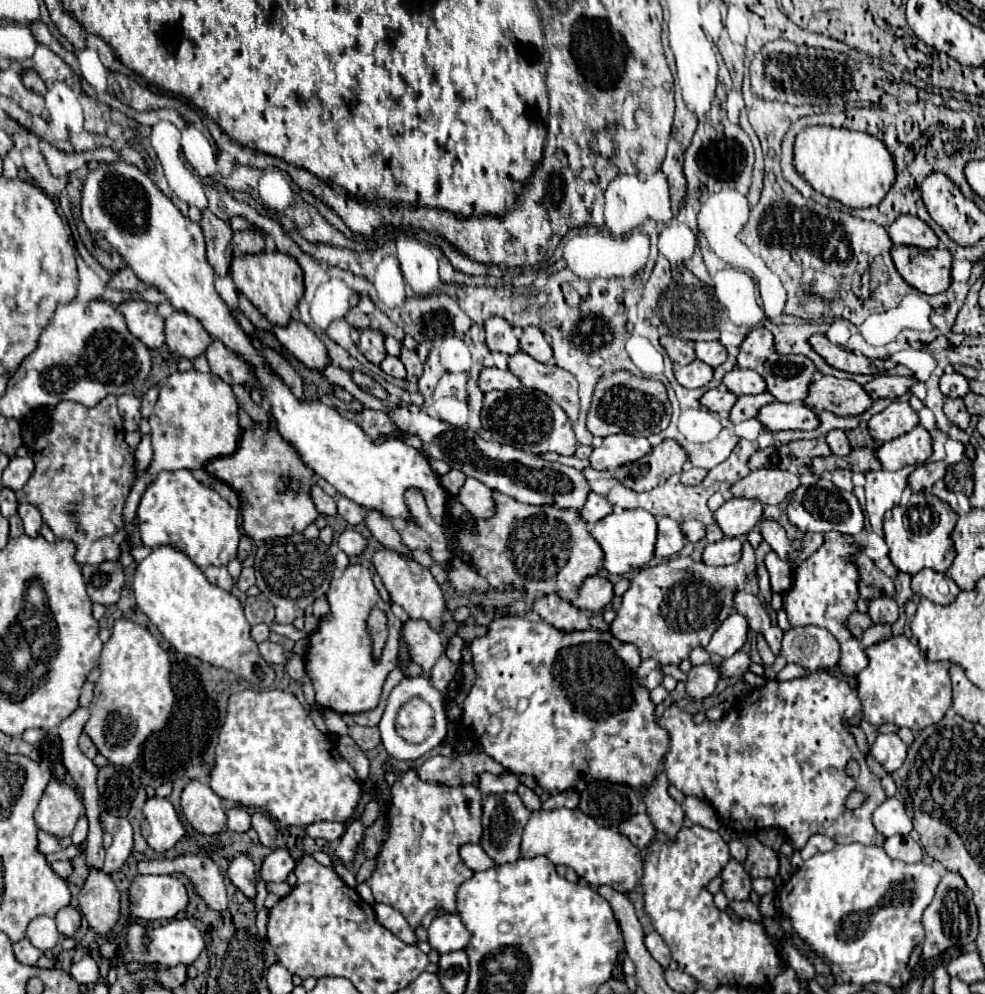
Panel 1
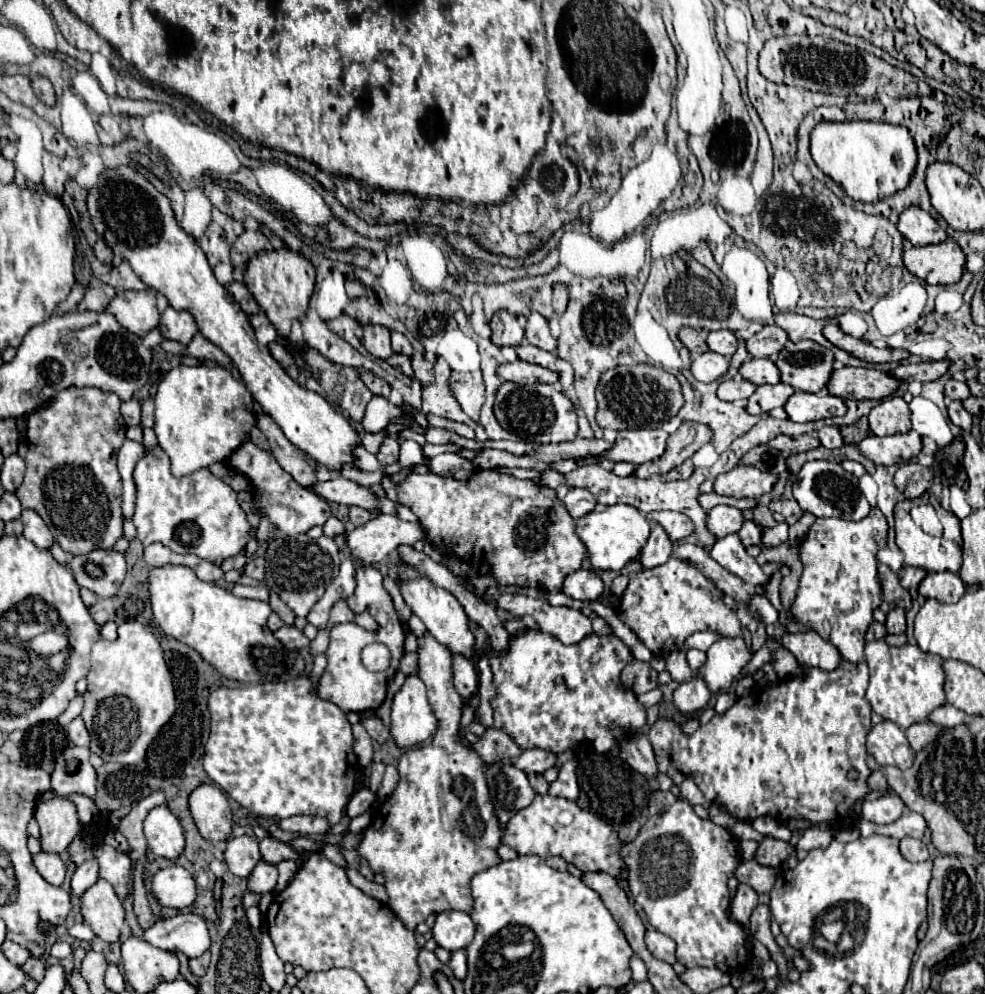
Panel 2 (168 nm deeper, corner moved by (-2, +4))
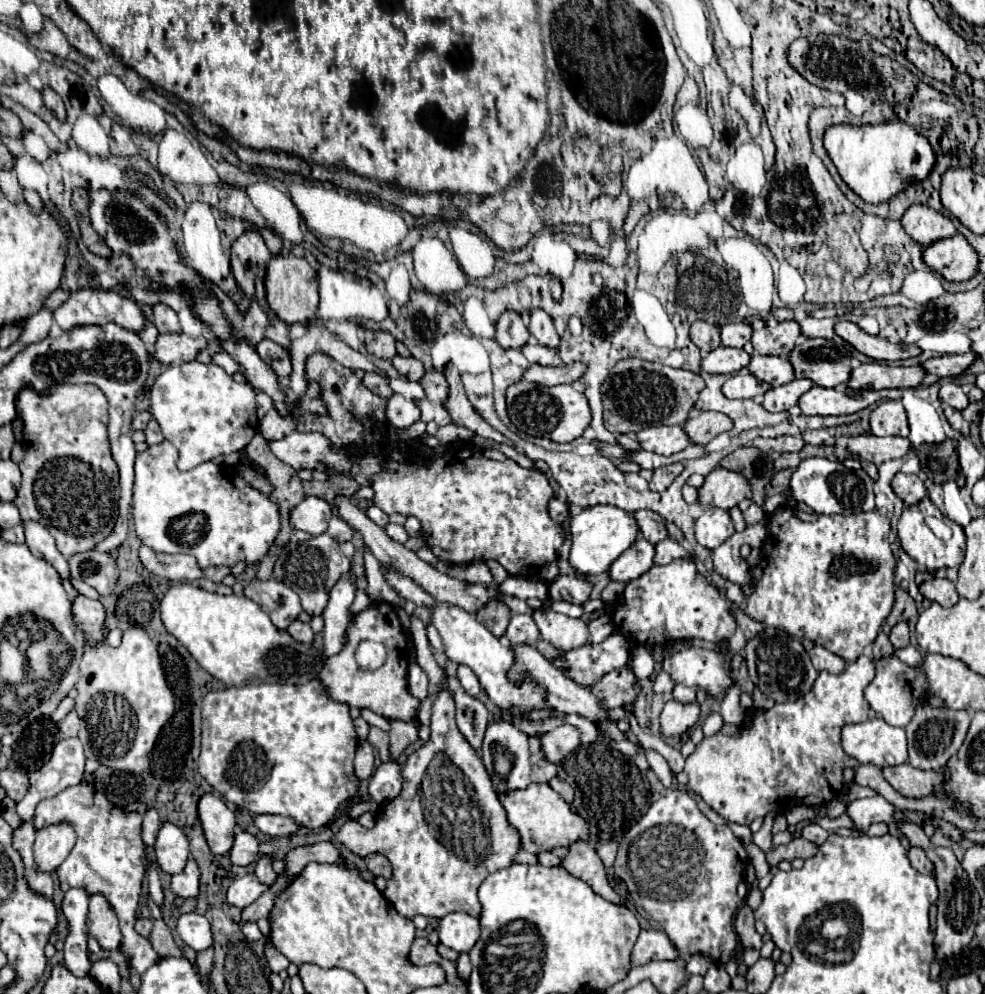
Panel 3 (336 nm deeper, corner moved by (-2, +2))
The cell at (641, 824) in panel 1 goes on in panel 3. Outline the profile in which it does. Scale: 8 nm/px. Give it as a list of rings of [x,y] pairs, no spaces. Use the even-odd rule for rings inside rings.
[[[616,840],[602,842],[602,844],[598,846],[598,856],[600,856],[600,860],[602,860],[606,866],[612,866],[612,864],[614,864],[616,848],[618,848],[618,842],[616,842]]]

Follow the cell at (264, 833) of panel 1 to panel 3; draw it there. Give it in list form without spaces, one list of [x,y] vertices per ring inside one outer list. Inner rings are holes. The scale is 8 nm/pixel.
[[[262,856],[262,858],[258,860],[254,874],[256,874],[256,878],[258,878],[262,884],[266,884],[266,886],[274,884],[274,880],[276,880],[276,872],[272,870],[272,860],[270,860],[268,856]]]

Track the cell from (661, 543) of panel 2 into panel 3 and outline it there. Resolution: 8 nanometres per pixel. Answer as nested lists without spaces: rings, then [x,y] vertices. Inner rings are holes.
[[[638,536],[636,542],[612,562],[608,574],[610,580],[614,582],[630,582],[642,576],[646,570],[650,570],[652,564],[654,564],[654,546],[648,544],[648,540],[644,540],[642,536]]]

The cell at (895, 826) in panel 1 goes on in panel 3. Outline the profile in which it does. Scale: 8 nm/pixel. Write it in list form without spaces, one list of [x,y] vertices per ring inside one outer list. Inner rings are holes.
[[[882,796],[852,800],[846,808],[846,814],[854,822],[854,826],[860,830],[864,830],[876,822],[888,824],[892,820],[892,812],[894,812],[894,806],[890,802],[886,802]]]

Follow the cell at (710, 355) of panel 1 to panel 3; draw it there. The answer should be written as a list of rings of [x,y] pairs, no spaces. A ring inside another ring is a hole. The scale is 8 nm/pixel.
[[[738,322],[738,324],[724,324],[720,328],[722,332],[722,344],[730,348],[742,348],[746,342],[752,338],[752,326],[748,322]]]

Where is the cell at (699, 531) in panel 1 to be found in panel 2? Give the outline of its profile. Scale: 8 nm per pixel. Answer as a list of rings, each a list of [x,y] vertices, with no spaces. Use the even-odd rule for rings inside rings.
[[[656,512],[656,514],[648,514],[648,520],[656,520],[660,526],[664,526],[672,542],[682,540],[694,532],[692,520],[680,512]]]

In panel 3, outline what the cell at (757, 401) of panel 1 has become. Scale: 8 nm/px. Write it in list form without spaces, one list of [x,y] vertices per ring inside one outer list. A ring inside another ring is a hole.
[[[800,378],[800,380],[792,380],[790,384],[784,384],[784,386],[776,386],[772,390],[768,390],[764,394],[764,408],[768,408],[770,412],[782,412],[782,410],[788,410],[792,406],[798,404],[800,396],[804,392],[808,392],[810,388],[814,386],[812,380],[808,378]]]

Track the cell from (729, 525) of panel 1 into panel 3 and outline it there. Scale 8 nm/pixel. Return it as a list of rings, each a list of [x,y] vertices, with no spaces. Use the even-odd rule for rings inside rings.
[[[708,508],[694,526],[696,540],[708,550],[718,548],[726,538],[730,538],[736,530],[730,520],[730,514],[722,508]]]

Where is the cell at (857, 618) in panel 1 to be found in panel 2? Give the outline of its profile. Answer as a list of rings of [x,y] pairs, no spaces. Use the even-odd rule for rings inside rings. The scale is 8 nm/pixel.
[[[872,622],[870,626],[868,626],[868,630],[866,630],[866,642],[872,642],[872,640],[882,640],[886,636],[886,628],[882,626],[882,624],[878,624],[878,622]]]

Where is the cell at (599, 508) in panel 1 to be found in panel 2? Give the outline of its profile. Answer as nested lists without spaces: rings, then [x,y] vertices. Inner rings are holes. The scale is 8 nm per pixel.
[[[572,488],[572,490],[564,496],[562,502],[564,502],[564,506],[568,508],[568,512],[572,514],[574,520],[590,514],[590,512],[594,510],[594,506],[598,504],[596,498],[594,498],[588,490],[584,490],[584,488]]]

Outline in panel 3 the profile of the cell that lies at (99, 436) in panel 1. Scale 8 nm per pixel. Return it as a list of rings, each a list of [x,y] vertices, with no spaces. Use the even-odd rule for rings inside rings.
[[[58,384],[50,392],[34,392],[24,388],[16,398],[18,412],[24,420],[24,460],[20,462],[22,486],[14,500],[20,510],[22,520],[34,520],[48,528],[54,536],[58,550],[70,558],[78,552],[92,550],[100,540],[104,540],[118,516],[118,472],[116,462],[110,454],[108,442],[108,402],[100,388],[92,384]]]

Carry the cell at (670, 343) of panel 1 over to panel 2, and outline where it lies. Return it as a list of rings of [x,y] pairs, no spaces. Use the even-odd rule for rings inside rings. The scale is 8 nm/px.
[[[686,326],[680,328],[678,338],[680,338],[680,342],[690,350],[690,354],[702,354],[702,352],[708,350],[708,344],[706,344],[704,338],[700,336],[700,332],[696,332],[696,330],[692,330],[692,328],[686,328]]]

